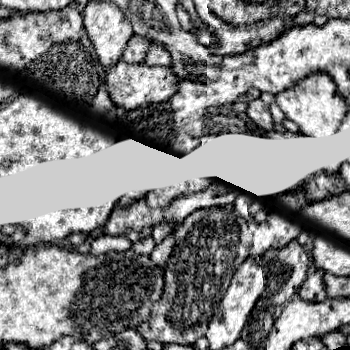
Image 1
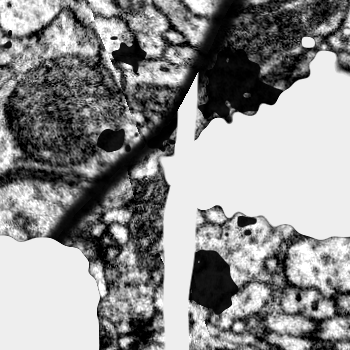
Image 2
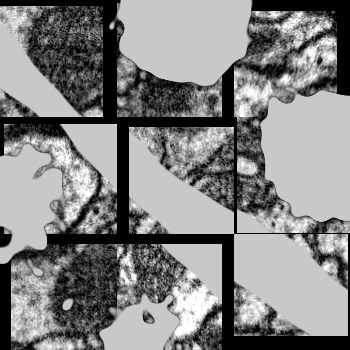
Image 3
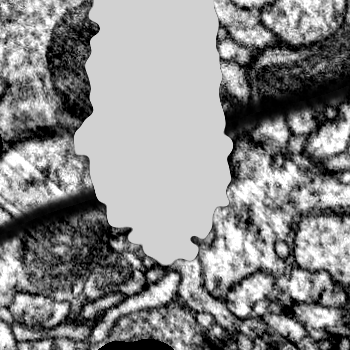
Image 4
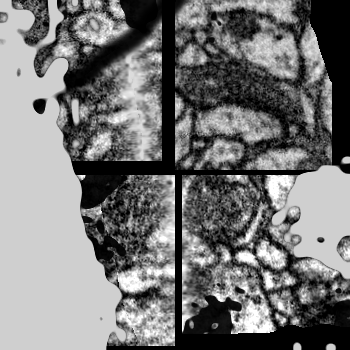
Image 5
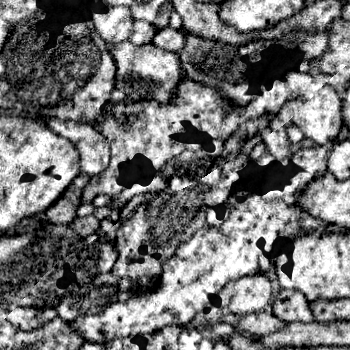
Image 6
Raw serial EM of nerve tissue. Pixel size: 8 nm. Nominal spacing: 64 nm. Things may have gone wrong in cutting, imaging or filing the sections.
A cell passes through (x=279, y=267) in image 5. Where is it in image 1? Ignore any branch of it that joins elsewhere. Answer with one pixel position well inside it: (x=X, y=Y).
(x=312, y=289)

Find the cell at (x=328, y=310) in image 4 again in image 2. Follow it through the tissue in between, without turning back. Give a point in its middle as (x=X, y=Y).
(x=283, y=325)

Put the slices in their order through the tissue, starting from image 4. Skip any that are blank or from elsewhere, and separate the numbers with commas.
4, 2, 6, 3, 1, 5

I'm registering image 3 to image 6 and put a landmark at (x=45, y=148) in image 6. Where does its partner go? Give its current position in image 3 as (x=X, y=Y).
(x=67, y=169)

